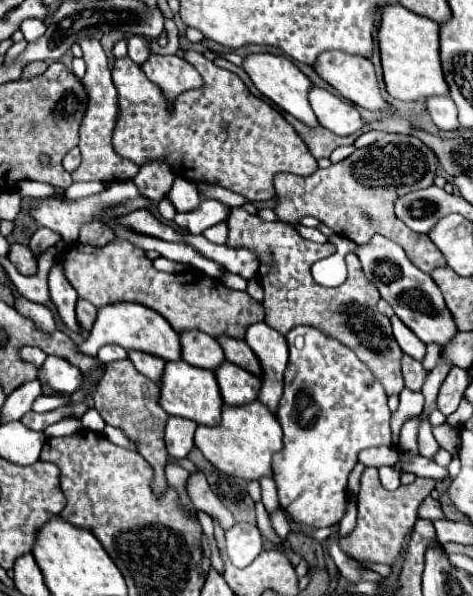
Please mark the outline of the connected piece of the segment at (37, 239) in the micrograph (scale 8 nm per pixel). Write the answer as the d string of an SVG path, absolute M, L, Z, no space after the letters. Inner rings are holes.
M38 227L38 231L32 235L32 239L30 239L30 249L36 253L36 255L40 255L40 253L44 253L48 247L54 247L56 245L56 241L60 241L62 237L60 237L60 233L56 233L56 231L50 231L50 229L46 229L46 227Z

